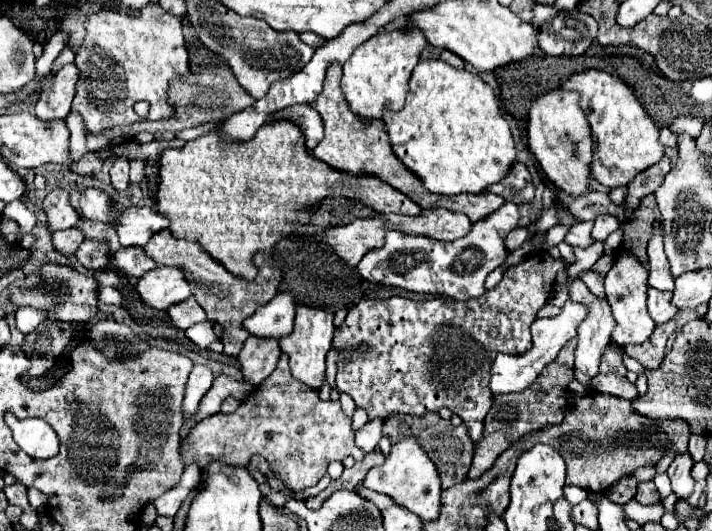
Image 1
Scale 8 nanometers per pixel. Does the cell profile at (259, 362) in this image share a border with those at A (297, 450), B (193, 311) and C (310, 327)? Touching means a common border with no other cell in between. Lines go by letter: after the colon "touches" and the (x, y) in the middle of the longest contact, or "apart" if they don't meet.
A: touches (270, 372)
B: apart
C: touches (279, 348)

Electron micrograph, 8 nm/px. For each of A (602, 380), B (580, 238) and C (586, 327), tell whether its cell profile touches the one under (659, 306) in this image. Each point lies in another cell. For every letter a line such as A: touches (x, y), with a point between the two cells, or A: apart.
A: apart
B: apart
C: apart

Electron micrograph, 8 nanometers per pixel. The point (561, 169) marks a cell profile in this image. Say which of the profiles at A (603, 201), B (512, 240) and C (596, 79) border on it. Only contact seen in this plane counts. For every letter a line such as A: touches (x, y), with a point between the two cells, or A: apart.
A: touches (572, 195)
B: apart
C: touches (588, 123)

